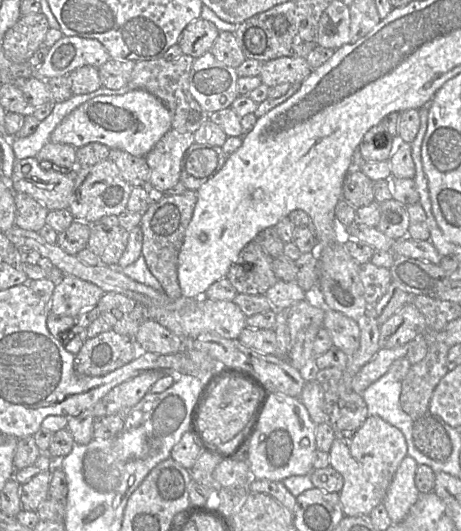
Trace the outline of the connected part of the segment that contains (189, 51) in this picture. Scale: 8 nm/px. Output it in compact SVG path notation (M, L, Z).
M197 18L182 31L177 45L184 55L195 58L209 52L219 35L219 30L210 21Z

